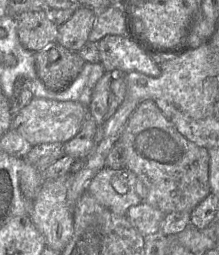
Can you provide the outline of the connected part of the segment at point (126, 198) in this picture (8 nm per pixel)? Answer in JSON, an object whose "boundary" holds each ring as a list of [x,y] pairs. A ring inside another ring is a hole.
{"boundary":[[[105,166],[91,180],[88,192],[112,213],[124,216],[130,207],[143,202],[137,193],[137,179],[127,168]]]}

